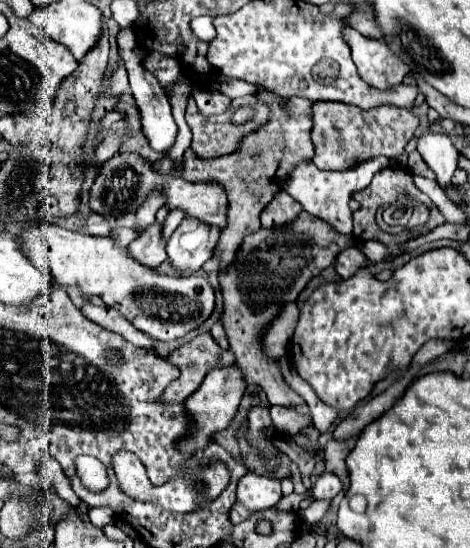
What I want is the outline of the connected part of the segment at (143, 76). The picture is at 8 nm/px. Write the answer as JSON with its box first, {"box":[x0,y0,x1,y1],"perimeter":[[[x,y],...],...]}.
{"box":[117,29,177,153],"perimeter":[[[121,29],[117,43],[119,43],[121,59],[125,61],[125,67],[127,67],[127,73],[129,73],[129,83],[131,83],[133,97],[139,105],[139,113],[143,113],[143,133],[149,139],[149,143],[155,151],[167,153],[167,149],[171,149],[175,145],[175,137],[177,137],[177,125],[175,125],[175,119],[173,119],[173,113],[171,113],[171,97],[165,93],[165,89],[159,85],[159,81],[155,81],[155,77],[145,73],[141,61],[133,53],[133,47],[137,45],[133,31],[131,29]]]}

